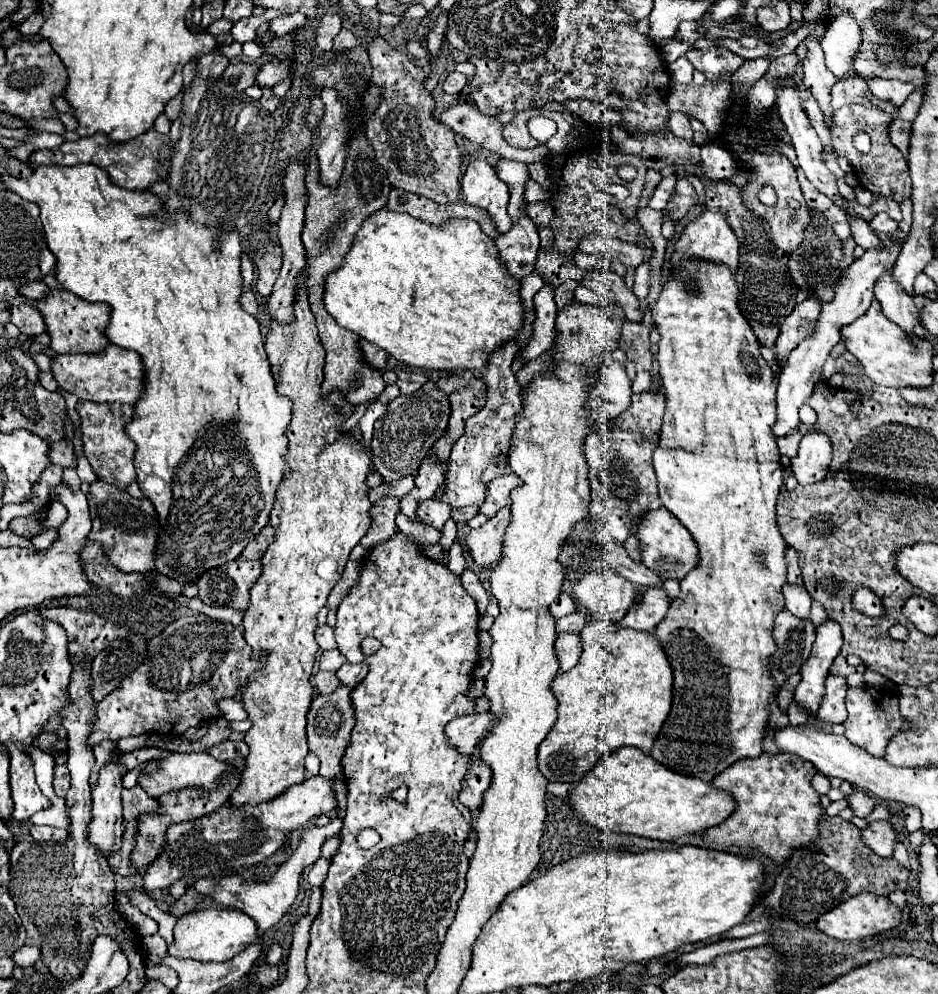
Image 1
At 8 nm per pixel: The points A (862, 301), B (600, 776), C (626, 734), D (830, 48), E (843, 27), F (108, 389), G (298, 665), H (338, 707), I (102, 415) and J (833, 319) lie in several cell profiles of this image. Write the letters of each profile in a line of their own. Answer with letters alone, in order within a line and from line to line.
A J
B
C
D E
F
G
H
I

